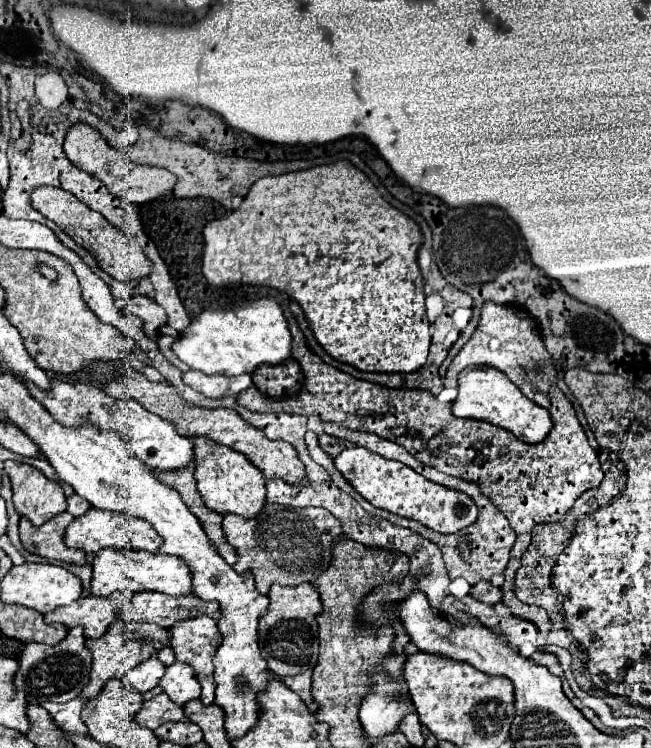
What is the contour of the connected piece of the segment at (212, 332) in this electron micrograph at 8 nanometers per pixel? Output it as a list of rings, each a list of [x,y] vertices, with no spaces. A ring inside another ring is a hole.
[[[256,299],[230,309],[206,309],[196,317],[180,339],[172,345],[172,351],[190,369],[206,375],[236,377],[242,373],[254,373],[262,363],[278,365],[292,355],[292,335],[284,319],[282,307],[274,299]]]

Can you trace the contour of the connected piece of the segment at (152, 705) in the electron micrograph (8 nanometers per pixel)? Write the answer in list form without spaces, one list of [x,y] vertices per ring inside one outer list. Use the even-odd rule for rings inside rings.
[[[160,693],[160,695],[152,697],[150,701],[144,701],[142,709],[136,715],[136,721],[152,731],[156,731],[162,723],[184,721],[184,719],[186,719],[186,715],[184,715],[182,707],[176,705],[174,701],[170,701],[166,693]]]

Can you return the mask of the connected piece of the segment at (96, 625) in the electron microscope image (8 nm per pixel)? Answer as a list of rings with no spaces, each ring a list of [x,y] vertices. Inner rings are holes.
[[[112,593],[108,597],[86,595],[78,601],[58,607],[48,613],[48,623],[62,623],[66,627],[84,627],[84,635],[96,639],[106,633],[108,625],[118,619],[120,609],[120,593]]]

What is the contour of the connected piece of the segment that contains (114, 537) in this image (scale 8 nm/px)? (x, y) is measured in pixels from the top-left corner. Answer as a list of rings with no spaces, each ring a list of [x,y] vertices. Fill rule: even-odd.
[[[90,507],[84,515],[76,517],[64,531],[64,543],[74,549],[82,549],[88,555],[94,555],[102,547],[124,547],[124,549],[144,549],[144,551],[156,551],[160,547],[160,535],[152,529],[152,525],[144,519],[124,515],[124,513],[112,513],[102,511],[96,507]]]

